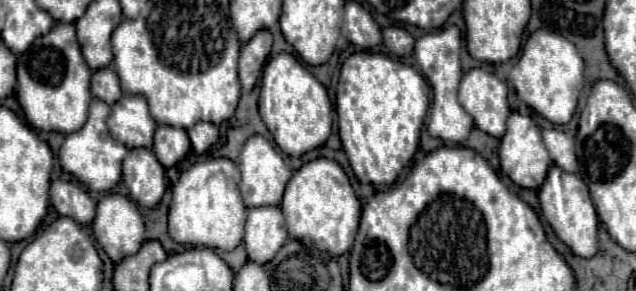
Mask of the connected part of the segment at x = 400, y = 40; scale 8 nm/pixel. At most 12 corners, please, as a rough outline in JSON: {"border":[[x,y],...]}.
{"border":[[385,27],[383,43],[397,57],[413,53],[415,39],[403,27]]}

